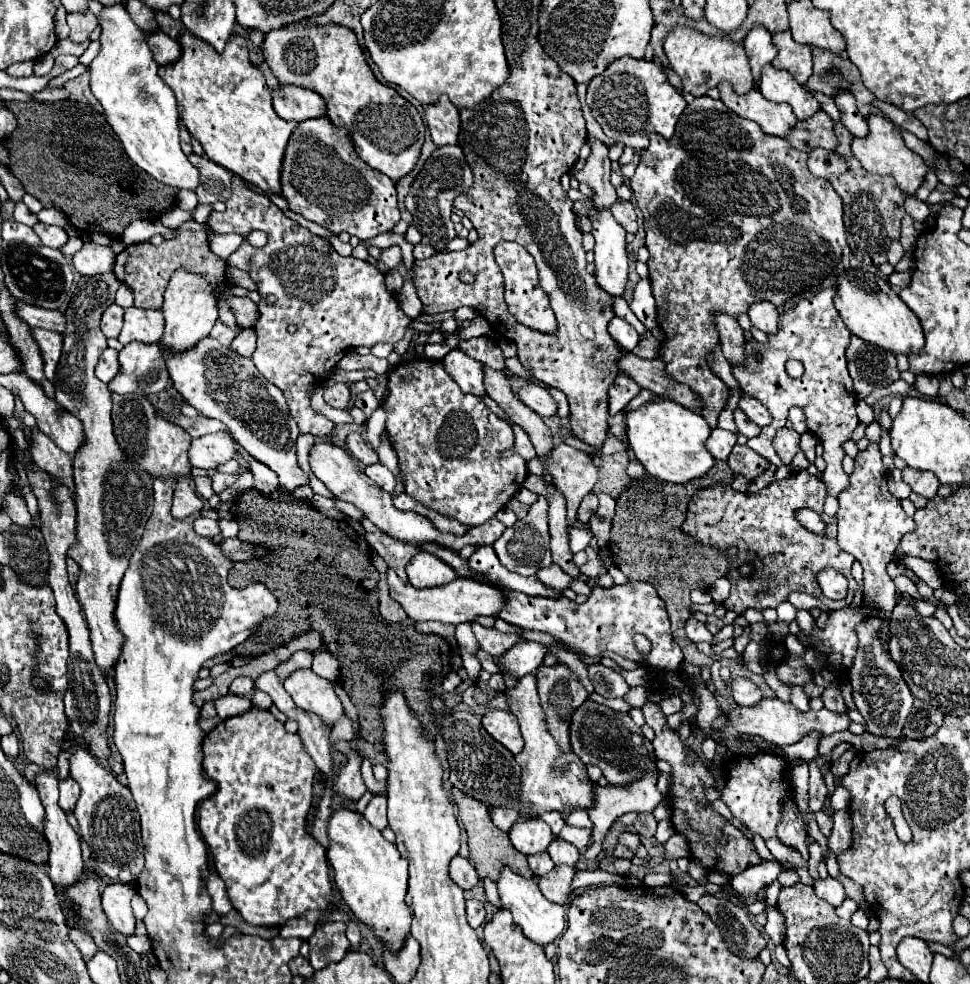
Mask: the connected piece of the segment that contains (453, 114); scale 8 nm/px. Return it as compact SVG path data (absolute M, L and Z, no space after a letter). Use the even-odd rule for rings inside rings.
M439 96L435 104L427 104L425 116L427 116L429 130L431 130L431 138L437 146L457 144L459 110L447 100L447 96Z

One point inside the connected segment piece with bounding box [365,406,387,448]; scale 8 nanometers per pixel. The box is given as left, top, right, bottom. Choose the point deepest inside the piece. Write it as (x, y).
(375, 426)

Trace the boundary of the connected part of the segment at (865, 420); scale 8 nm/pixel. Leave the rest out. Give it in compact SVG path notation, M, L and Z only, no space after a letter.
M863 400L857 402L857 416L859 416L859 422L861 422L861 424L871 424L871 422L875 422L873 408L867 406Z

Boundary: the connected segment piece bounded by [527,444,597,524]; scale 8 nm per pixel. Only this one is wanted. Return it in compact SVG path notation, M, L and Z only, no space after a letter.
M559 444L553 448L551 456L548 458L533 458L530 461L530 465L527 465L530 474L540 476L544 470L549 470L551 476L553 476L553 482L555 486L563 492L565 500L567 500L567 520L569 524L577 518L577 508L579 508L579 502L585 494L589 494L593 490L593 484L597 482L597 462L593 460L593 456L585 454L583 450L577 450L577 448L571 448L567 444Z

